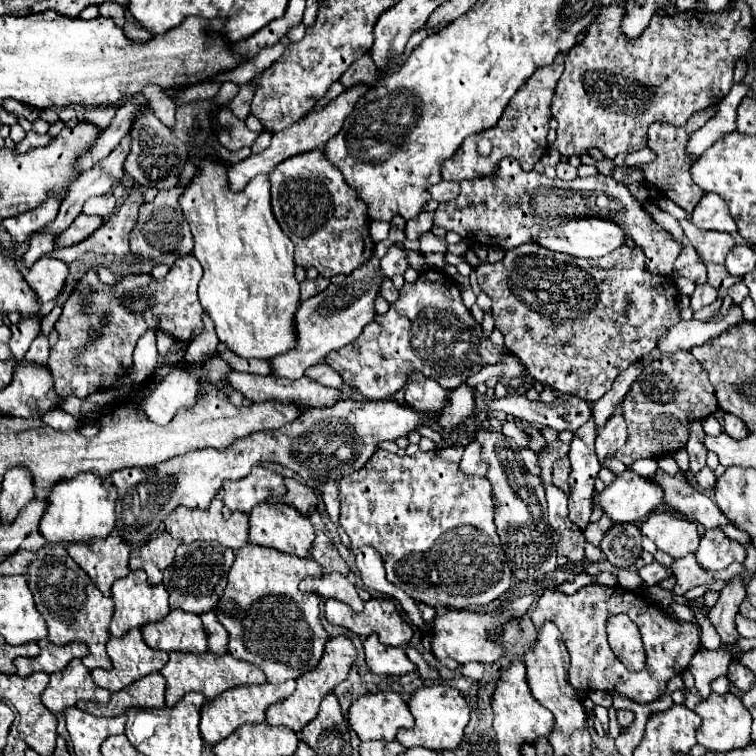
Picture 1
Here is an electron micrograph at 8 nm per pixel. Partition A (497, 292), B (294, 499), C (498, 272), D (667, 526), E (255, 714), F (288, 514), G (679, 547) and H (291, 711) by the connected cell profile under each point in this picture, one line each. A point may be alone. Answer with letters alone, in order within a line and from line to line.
A C
B
D G
E
F
H

